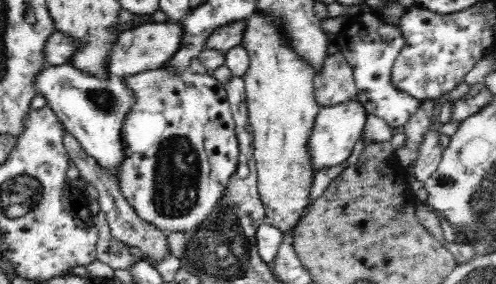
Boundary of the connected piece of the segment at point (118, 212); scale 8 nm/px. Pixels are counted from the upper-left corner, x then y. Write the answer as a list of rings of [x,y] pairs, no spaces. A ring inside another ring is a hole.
[[[61,121],[60,125],[62,125],[62,142],[65,146],[67,155],[73,162],[73,166],[80,171],[81,176],[85,180],[90,181],[91,185],[94,186],[96,190],[98,190],[98,201],[101,206],[101,210],[105,213],[105,220],[108,221],[110,230],[112,231],[112,236],[114,236],[114,238],[117,240],[120,240],[120,242],[124,242],[124,244],[126,244],[129,248],[139,248],[141,254],[143,254],[142,258],[152,262],[154,265],[156,265],[158,261],[168,257],[170,255],[170,251],[167,248],[167,232],[157,229],[153,224],[147,223],[142,217],[138,216],[136,211],[132,208],[132,205],[124,198],[121,189],[118,188],[118,185],[116,185],[116,181],[112,179],[112,175],[110,175],[110,173],[106,173],[102,167],[98,166],[96,159],[87,155],[87,152],[82,148],[82,145],[78,142],[78,139],[73,134],[70,134],[67,130],[64,129],[63,123]]]

